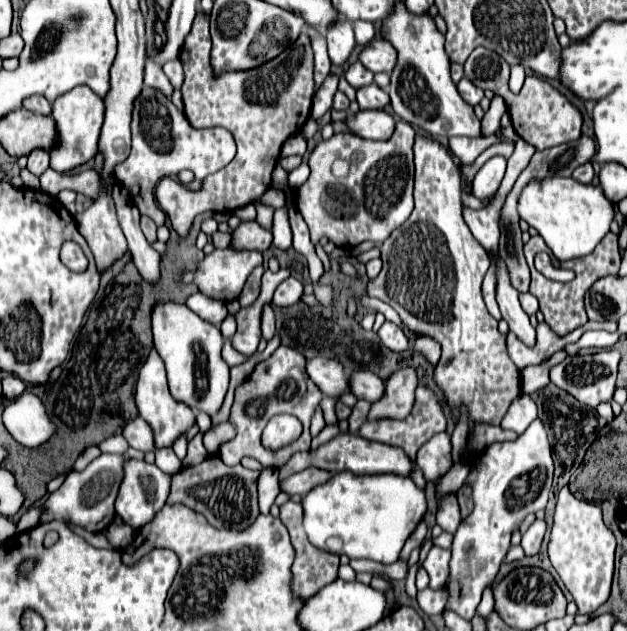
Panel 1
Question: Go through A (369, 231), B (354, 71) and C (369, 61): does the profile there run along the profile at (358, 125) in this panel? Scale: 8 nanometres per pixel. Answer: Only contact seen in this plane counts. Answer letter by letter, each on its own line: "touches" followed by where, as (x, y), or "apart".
A: touches (375, 139)
B: apart
C: apart

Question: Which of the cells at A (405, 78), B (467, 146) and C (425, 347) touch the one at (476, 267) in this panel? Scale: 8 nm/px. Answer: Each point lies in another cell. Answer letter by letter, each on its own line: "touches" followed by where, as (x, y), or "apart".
A: touches (431, 136)
B: touches (448, 150)
C: touches (437, 343)

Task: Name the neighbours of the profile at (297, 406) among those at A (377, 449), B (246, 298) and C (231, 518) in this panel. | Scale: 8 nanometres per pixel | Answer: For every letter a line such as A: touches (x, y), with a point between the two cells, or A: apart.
A: touches (293, 454)
B: apart
C: touches (225, 462)

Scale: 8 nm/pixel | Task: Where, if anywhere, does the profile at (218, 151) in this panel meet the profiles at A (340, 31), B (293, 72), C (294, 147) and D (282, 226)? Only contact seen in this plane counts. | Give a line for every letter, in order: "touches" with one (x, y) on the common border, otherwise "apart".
A: apart
B: touches (209, 128)
C: apart
D: apart

